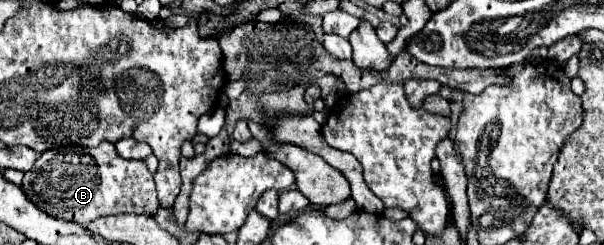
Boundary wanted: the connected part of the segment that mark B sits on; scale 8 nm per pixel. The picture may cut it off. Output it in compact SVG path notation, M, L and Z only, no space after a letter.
M102 142L94 148L64 146L46 150L38 156L34 168L24 174L22 190L30 202L46 214L60 220L72 220L80 226L110 214L152 216L160 206L152 172L146 168L144 160L120 158L116 146L110 142Z

